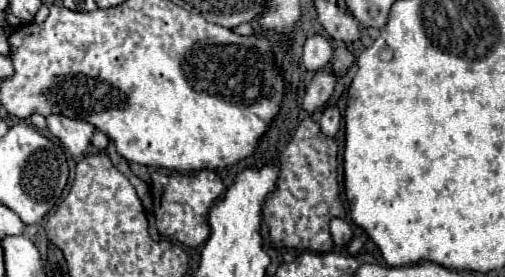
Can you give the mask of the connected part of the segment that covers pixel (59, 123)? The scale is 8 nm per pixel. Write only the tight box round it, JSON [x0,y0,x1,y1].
[46,114,94,158]

